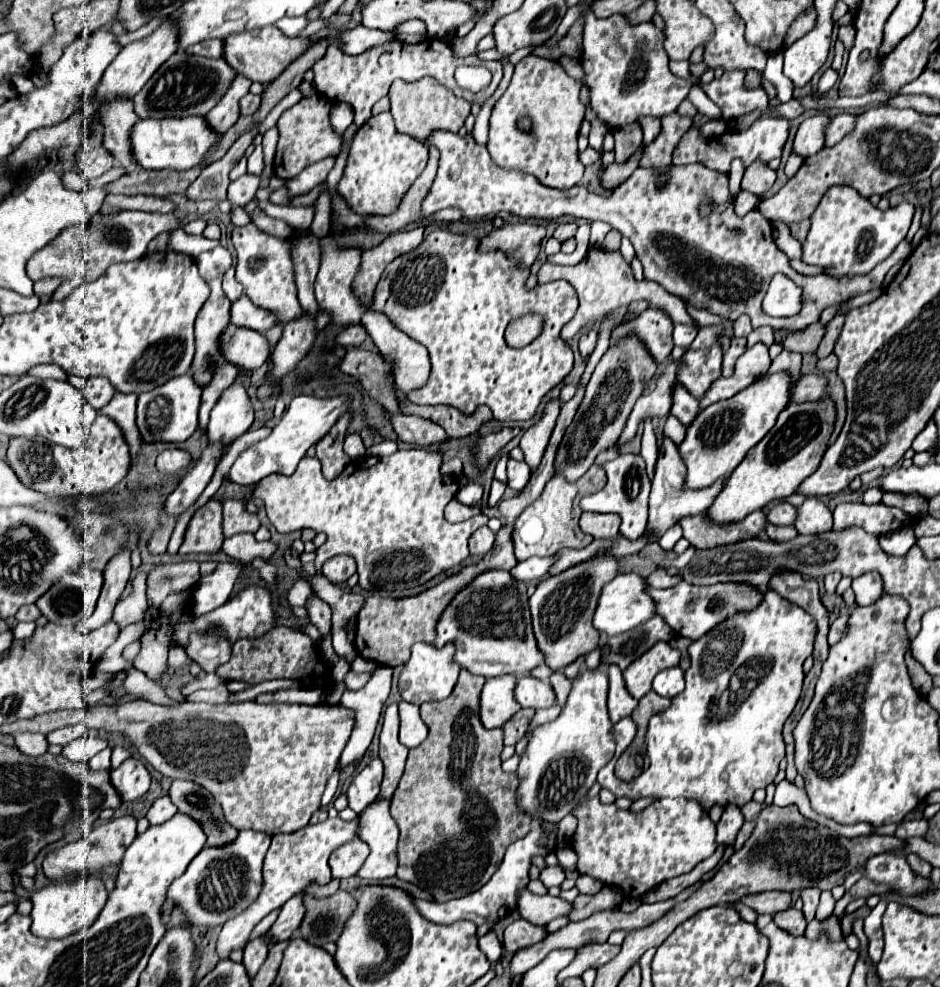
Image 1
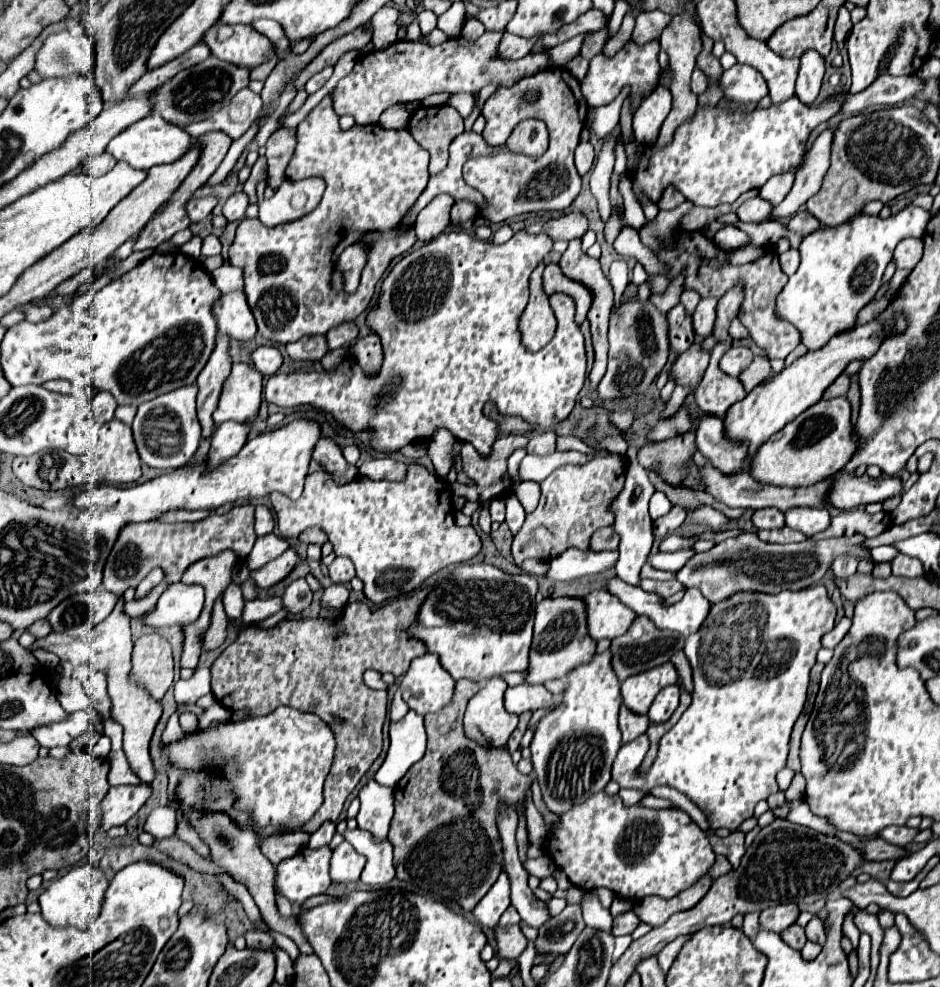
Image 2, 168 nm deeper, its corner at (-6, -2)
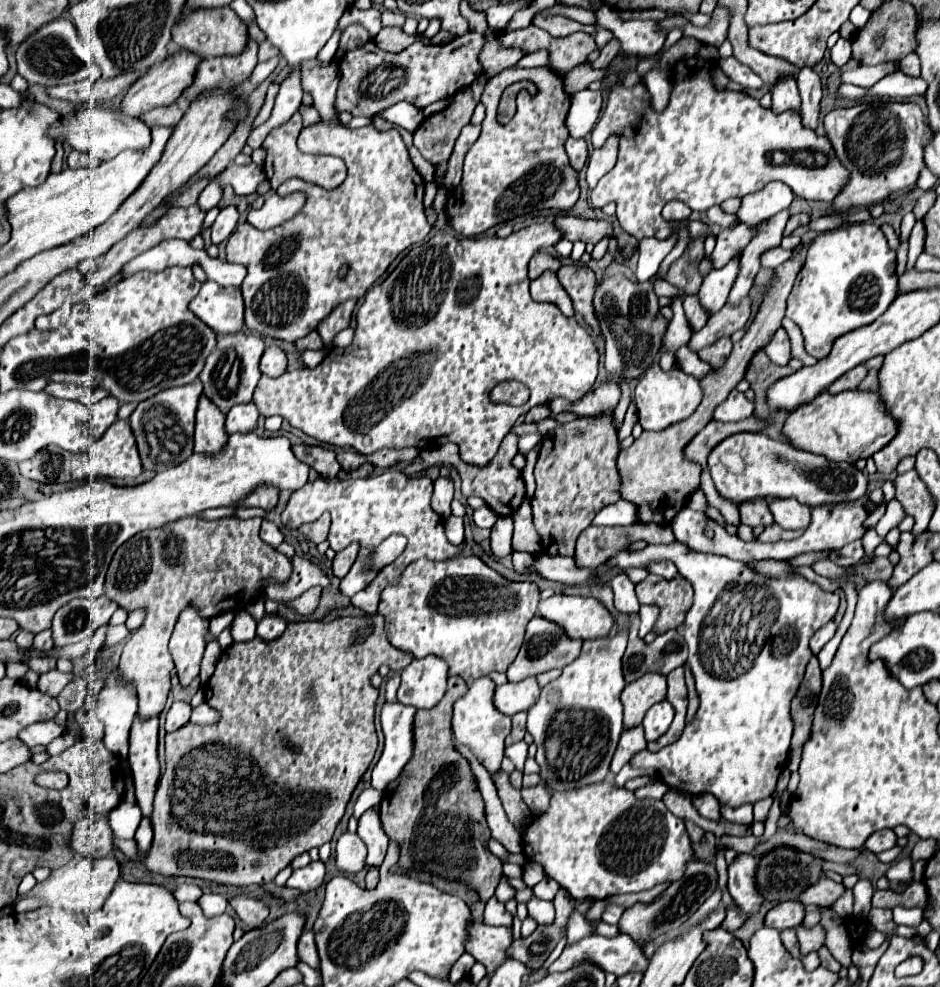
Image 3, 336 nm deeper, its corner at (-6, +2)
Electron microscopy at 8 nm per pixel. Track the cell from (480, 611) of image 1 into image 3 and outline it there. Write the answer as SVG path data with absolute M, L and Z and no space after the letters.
M458 555L444 563L420 559L408 565L400 579L382 591L378 613L384 617L386 637L396 649L412 655L414 659L422 659L426 655L442 657L448 663L448 673L458 675L468 683L488 675L490 671L504 673L508 669L522 645L526 625L536 613L538 601L540 591L536 583L512 583L482 563L482 559L474 555Z

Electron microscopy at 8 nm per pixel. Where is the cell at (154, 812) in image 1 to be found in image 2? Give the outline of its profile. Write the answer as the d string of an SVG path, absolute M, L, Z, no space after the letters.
M164 805L158 807L150 813L150 817L146 819L144 831L148 831L150 835L154 835L154 839L166 839L172 837L176 831L176 813L172 805Z

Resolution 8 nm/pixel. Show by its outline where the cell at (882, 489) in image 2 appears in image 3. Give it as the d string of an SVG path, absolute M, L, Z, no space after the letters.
M736 433L736 437L728 437L728 441L722 441L716 445L716 449L708 457L708 469L712 475L712 481L716 485L716 491L720 497L740 505L744 501L762 497L762 499L786 499L794 497L804 505L816 507L824 503L840 503L840 501L854 501L866 495L868 479L862 471L858 471L850 463L832 463L826 457L796 449L794 445L788 445L786 441L774 441L766 437L764 433Z

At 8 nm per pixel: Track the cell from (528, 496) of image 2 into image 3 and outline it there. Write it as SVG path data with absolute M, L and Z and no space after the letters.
M524 499L524 505L520 505L520 509L512 515L514 519L514 537L512 537L512 547L516 551L524 551L530 555L538 555L542 553L540 547L540 535L534 529L532 523L532 511L530 511L530 501Z

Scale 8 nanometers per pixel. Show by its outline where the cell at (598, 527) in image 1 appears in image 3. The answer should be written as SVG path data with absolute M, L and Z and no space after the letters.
M630 525L630 527L588 527L576 541L576 553L574 553L574 561L576 567L588 567L588 569L598 569L600 565L604 565L608 561L608 557L614 557L620 549L626 549L628 543L644 539L646 543L652 545L660 545L660 543L672 543L674 541L674 533L668 525Z

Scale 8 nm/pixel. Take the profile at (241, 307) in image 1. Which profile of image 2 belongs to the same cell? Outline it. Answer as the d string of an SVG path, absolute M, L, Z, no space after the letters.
M244 291L222 295L216 303L216 319L220 333L228 333L238 341L250 341L258 331Z

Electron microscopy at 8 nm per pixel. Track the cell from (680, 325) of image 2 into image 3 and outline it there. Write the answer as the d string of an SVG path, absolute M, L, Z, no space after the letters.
M686 295L684 297L684 311L686 311L686 317L688 317L688 321L690 321L690 325L692 325L694 331L700 329L700 327L704 327L706 321L708 321L708 317L710 317L704 311L704 307L700 305L698 295Z

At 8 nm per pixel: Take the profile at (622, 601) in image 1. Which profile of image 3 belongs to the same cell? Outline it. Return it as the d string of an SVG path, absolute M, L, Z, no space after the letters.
M556 593L540 601L536 615L556 623L568 639L606 637L614 625L610 611L594 597L572 597Z

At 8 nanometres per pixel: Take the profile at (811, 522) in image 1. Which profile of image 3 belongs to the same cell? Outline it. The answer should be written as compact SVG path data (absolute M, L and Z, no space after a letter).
M796 499L770 501L768 509L770 509L772 517L774 517L774 523L780 525L782 529L806 529L808 527L810 507L802 505Z

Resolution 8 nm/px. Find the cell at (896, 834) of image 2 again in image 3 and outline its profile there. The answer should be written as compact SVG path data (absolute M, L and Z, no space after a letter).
M884 829L884 831L876 831L872 833L872 837L868 837L868 841L864 843L864 849L870 853L880 853L886 849L892 849L896 845L896 835L892 829Z

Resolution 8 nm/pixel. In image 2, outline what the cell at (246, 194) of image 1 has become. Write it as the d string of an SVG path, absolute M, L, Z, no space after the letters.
M240 191L240 193L234 193L232 197L228 197L228 199L224 201L222 213L224 213L224 217L226 217L228 221L244 219L248 205L250 205L250 203L248 203L248 195L246 195L244 191Z

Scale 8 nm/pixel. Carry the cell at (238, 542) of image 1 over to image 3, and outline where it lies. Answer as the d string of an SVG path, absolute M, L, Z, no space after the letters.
M294 557L292 559L292 577L288 579L288 585L268 585L266 589L266 597L274 599L274 601L292 601L296 597L300 597L304 591L308 591L310 587L328 587L330 579L320 571L318 565L314 565L308 559L302 557Z

